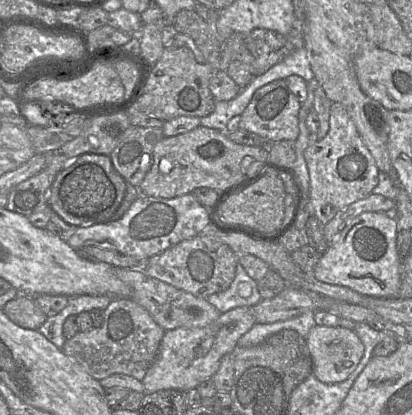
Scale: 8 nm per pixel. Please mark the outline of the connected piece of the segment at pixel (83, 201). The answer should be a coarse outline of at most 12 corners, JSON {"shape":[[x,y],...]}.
{"shape":[[85,153],[64,167],[48,206],[64,221],[106,223],[127,182],[110,156]]}

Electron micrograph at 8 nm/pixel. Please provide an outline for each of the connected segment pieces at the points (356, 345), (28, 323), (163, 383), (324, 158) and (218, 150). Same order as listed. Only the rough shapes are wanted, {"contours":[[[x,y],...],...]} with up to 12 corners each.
{"contours":[[[315,325],[306,337],[313,374],[346,380],[364,355],[352,329]],[[30,295],[3,310],[12,322],[38,330],[48,317]],[[253,307],[165,331],[144,393],[189,391],[256,323]],[[345,107],[305,151],[323,226],[372,194],[380,170]],[[198,126],[153,147],[140,195],[222,192],[268,162]]]}

